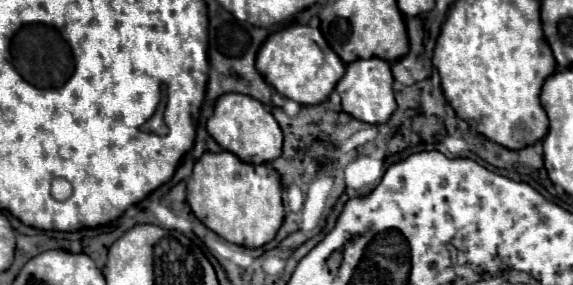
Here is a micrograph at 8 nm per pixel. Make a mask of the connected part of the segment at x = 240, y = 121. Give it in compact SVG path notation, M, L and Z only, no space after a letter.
M222 94L216 100L214 114L206 124L212 138L228 152L236 154L242 162L264 164L272 162L282 154L282 130L272 112L252 96L244 94Z

